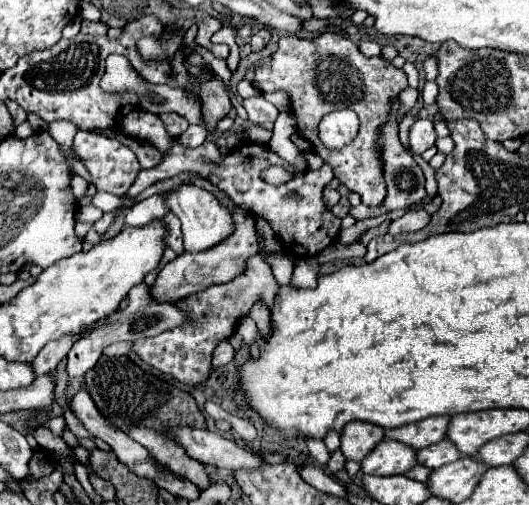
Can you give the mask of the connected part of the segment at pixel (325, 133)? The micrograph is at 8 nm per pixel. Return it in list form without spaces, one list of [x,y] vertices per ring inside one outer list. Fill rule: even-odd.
[[[335,110],[319,122],[319,140],[327,148],[349,146],[359,132],[359,118],[353,110]]]

